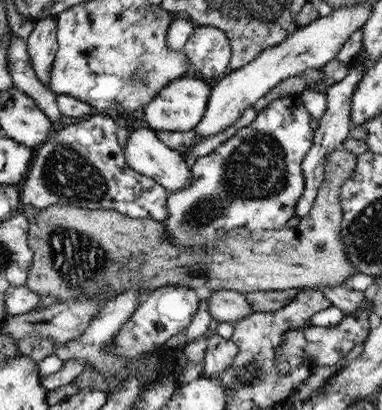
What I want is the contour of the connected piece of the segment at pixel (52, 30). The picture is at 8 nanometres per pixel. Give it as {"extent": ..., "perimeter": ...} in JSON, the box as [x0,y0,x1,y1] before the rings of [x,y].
{"extent":[26,17,58,89],"perimeter":[[[56,17],[37,19],[26,42],[29,58],[39,80],[49,89],[51,69],[58,53],[58,25]]]}

